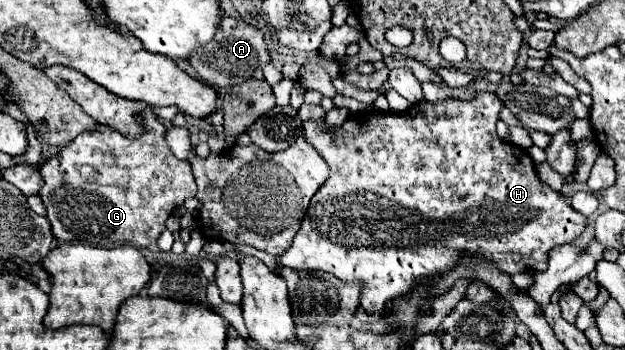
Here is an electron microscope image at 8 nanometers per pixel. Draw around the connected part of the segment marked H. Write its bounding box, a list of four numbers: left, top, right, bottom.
[278,92,586,314]

